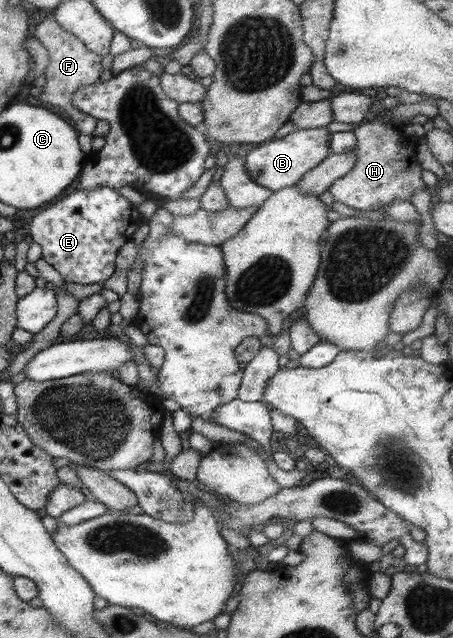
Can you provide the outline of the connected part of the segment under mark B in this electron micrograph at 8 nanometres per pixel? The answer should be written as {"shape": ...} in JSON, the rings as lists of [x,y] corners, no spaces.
{"shape":[[[327,127],[292,130],[281,139],[270,139],[269,143],[266,142],[249,151],[242,159],[244,172],[252,182],[271,192],[293,186],[324,157],[328,157],[328,139],[330,139],[330,132]]]}

